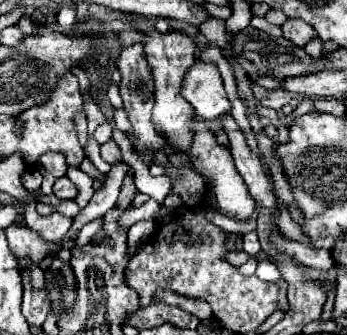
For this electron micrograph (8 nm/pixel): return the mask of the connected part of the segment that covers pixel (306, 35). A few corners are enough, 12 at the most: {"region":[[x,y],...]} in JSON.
{"region":[[289,18],[281,26],[283,38],[299,48],[317,38],[301,20]]}

